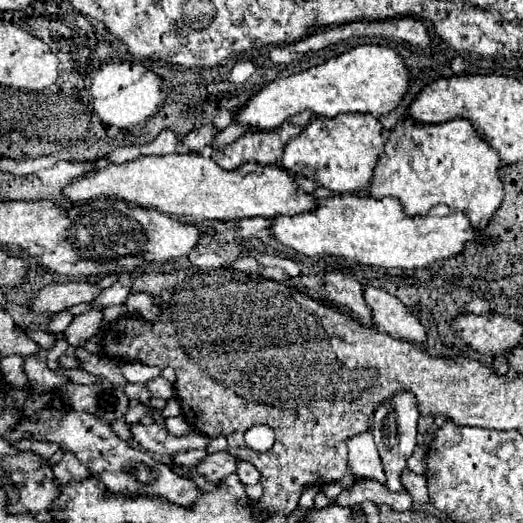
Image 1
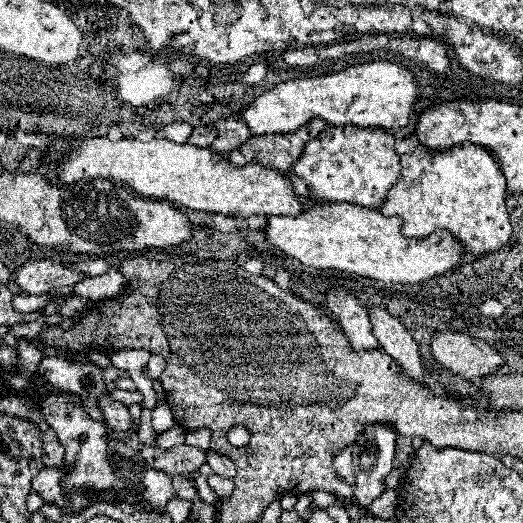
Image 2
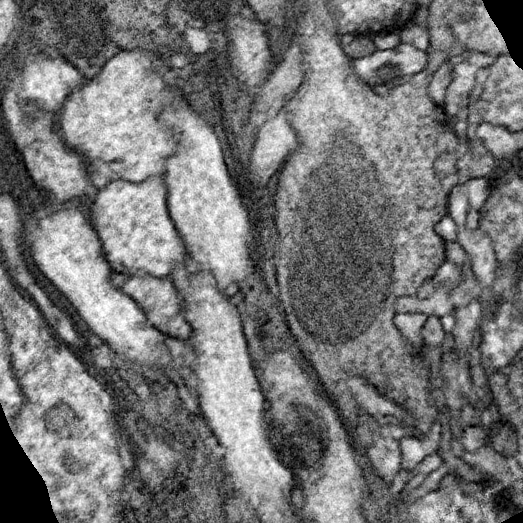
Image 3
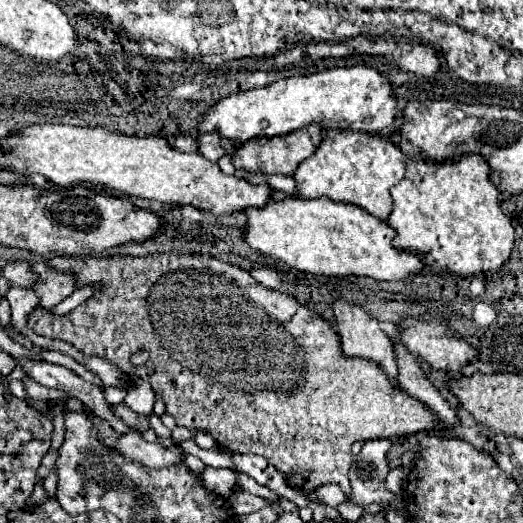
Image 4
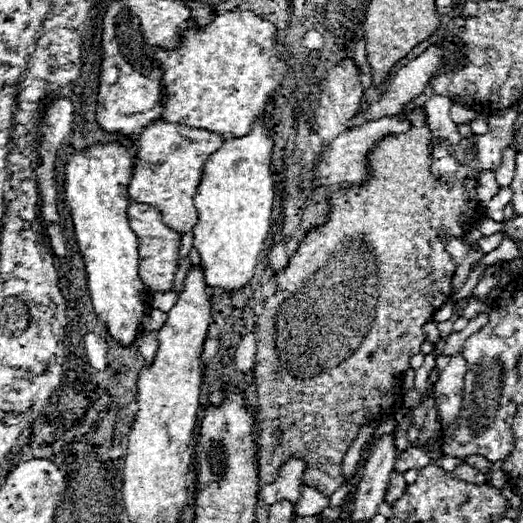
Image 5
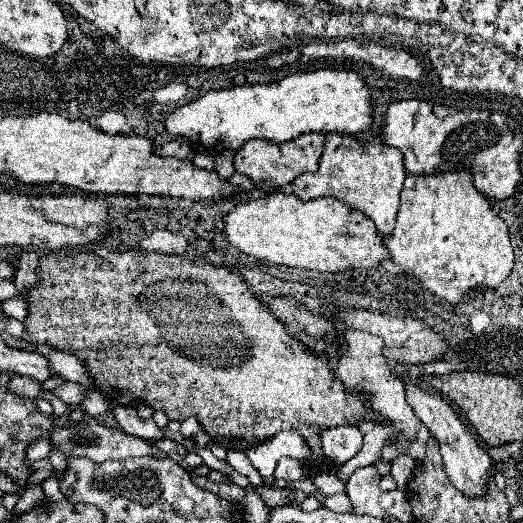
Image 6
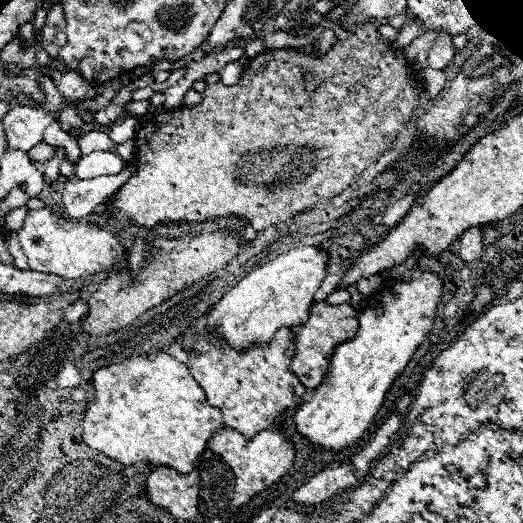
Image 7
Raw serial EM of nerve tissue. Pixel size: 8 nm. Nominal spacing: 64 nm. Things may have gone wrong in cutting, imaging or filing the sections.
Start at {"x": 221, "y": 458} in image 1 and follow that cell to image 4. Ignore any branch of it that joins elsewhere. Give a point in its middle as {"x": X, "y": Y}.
{"x": 131, "y": 445}

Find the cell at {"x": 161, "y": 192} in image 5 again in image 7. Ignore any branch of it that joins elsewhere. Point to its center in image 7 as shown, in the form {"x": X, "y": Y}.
{"x": 252, "y": 389}

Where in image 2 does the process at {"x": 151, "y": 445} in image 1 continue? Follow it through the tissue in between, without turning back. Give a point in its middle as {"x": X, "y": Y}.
{"x": 117, "y": 417}

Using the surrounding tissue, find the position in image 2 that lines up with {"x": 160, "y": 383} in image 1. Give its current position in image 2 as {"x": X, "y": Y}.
{"x": 147, "y": 371}

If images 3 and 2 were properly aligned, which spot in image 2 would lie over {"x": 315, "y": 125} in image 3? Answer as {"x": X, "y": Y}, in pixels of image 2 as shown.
{"x": 355, "y": 374}

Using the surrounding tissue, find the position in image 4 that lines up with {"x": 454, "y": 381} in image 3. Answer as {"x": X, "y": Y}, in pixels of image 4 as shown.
{"x": 64, "y": 373}

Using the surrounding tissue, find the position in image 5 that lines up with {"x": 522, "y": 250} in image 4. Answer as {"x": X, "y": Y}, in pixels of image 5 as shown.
{"x": 244, "y": 1}

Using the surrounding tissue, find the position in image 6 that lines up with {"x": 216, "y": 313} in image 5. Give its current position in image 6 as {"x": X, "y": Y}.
{"x": 211, "y": 215}

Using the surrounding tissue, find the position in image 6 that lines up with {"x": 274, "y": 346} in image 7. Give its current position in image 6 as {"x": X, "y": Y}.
{"x": 315, "y": 195}

